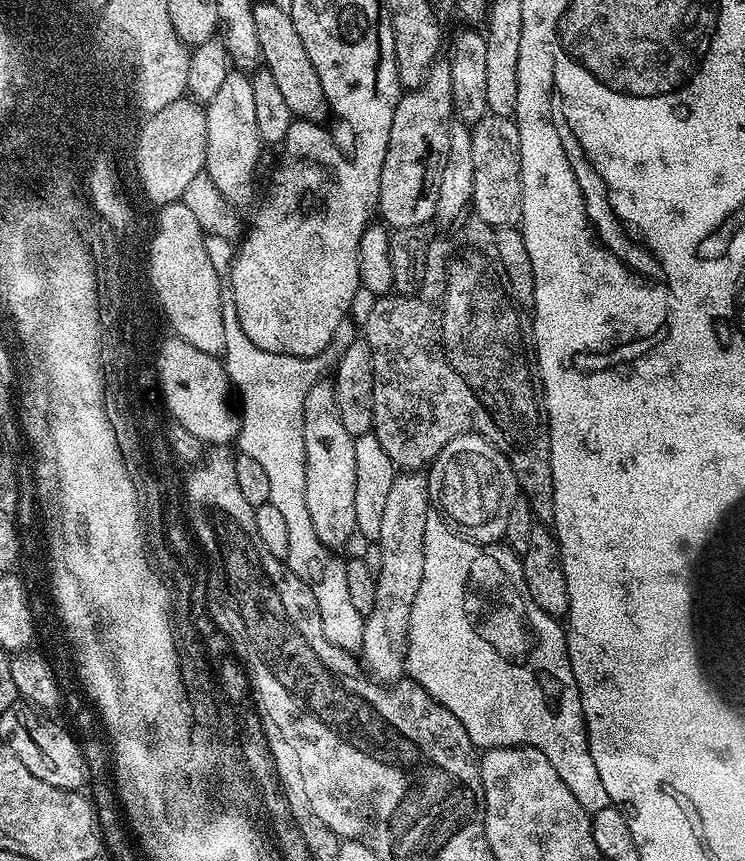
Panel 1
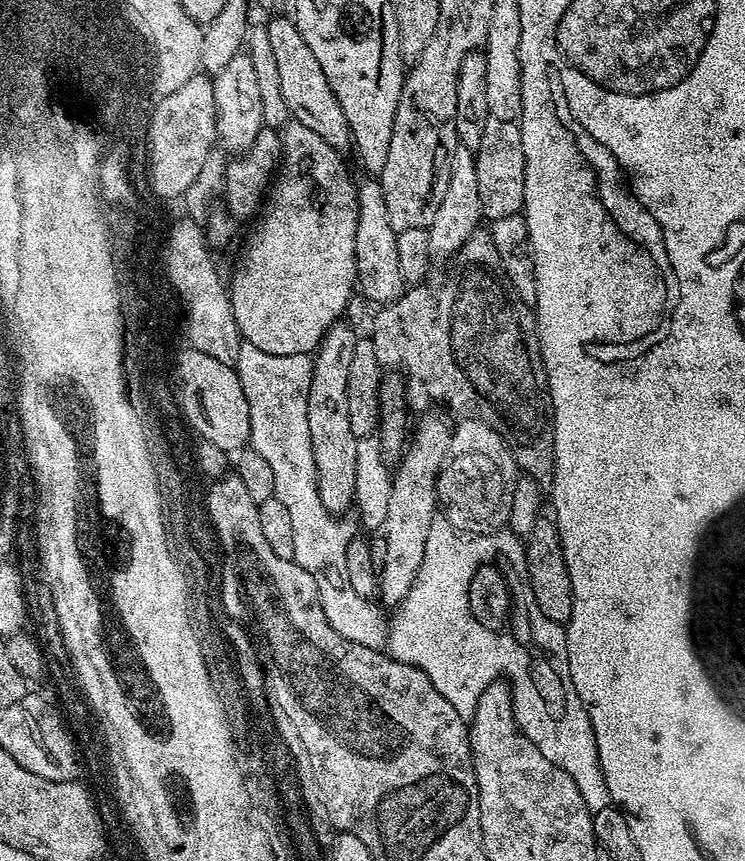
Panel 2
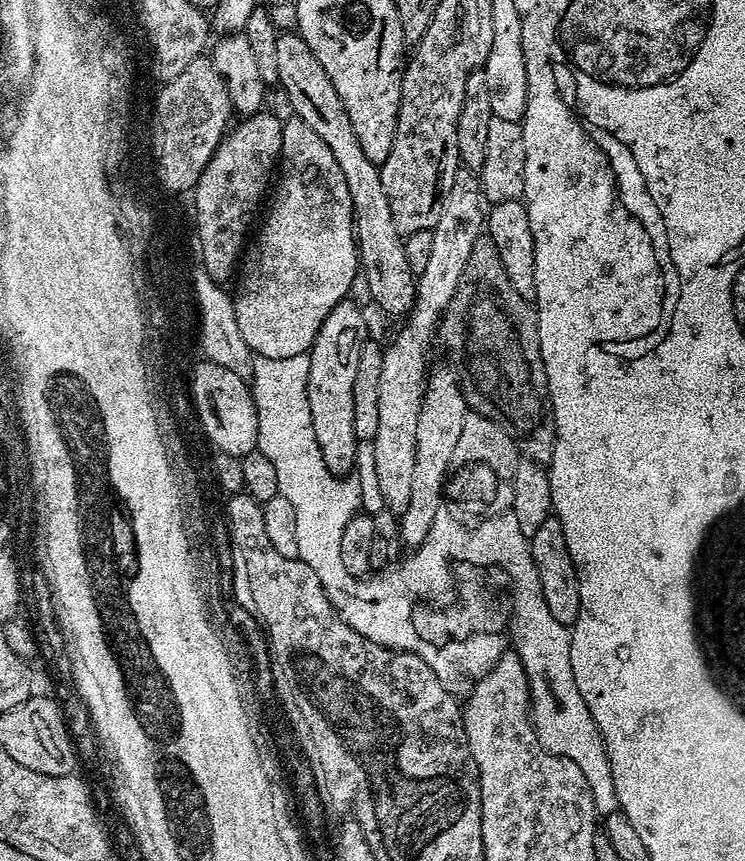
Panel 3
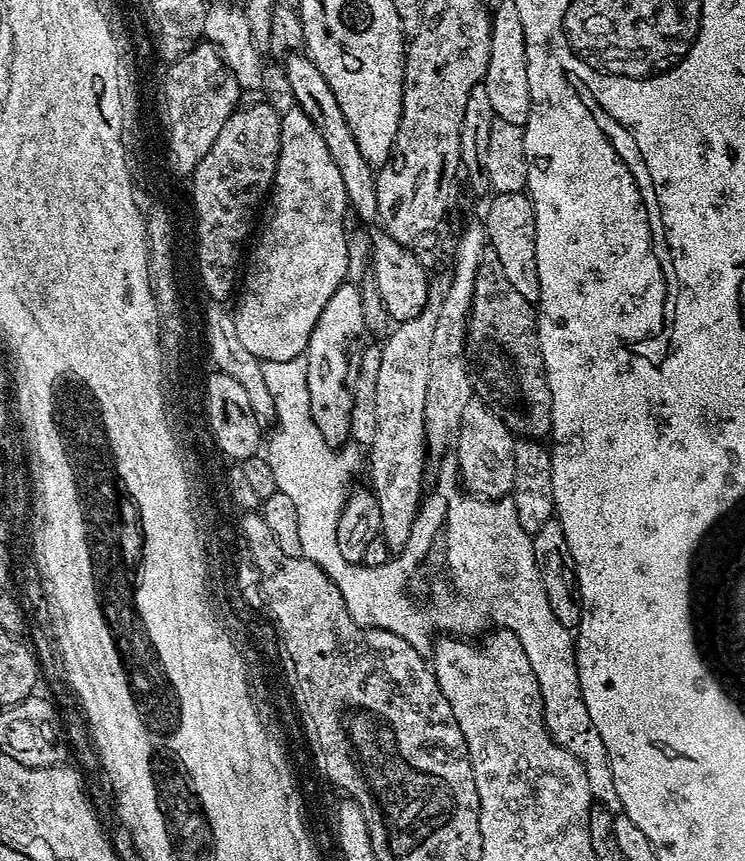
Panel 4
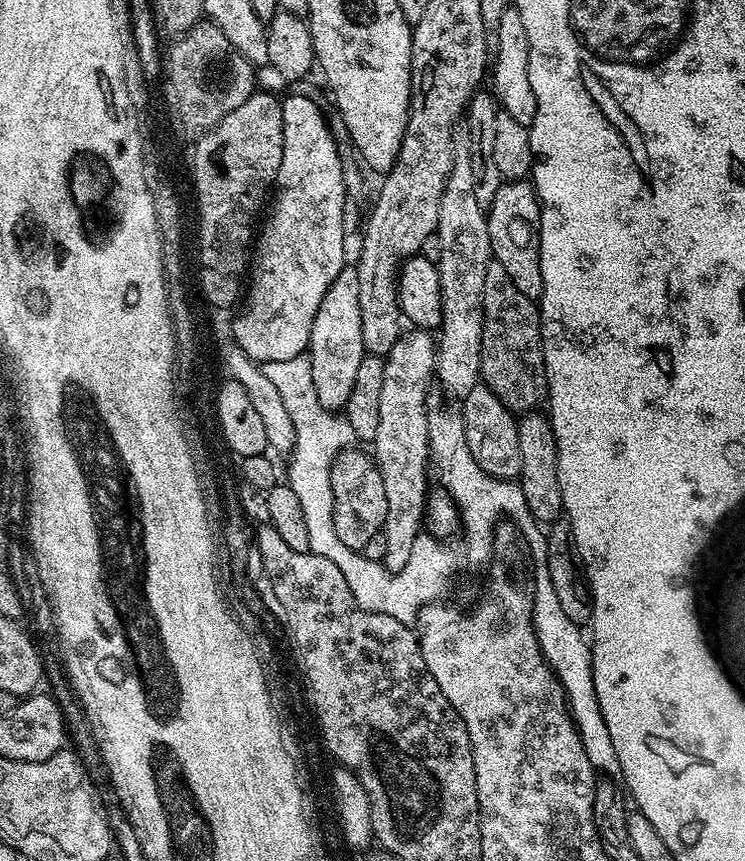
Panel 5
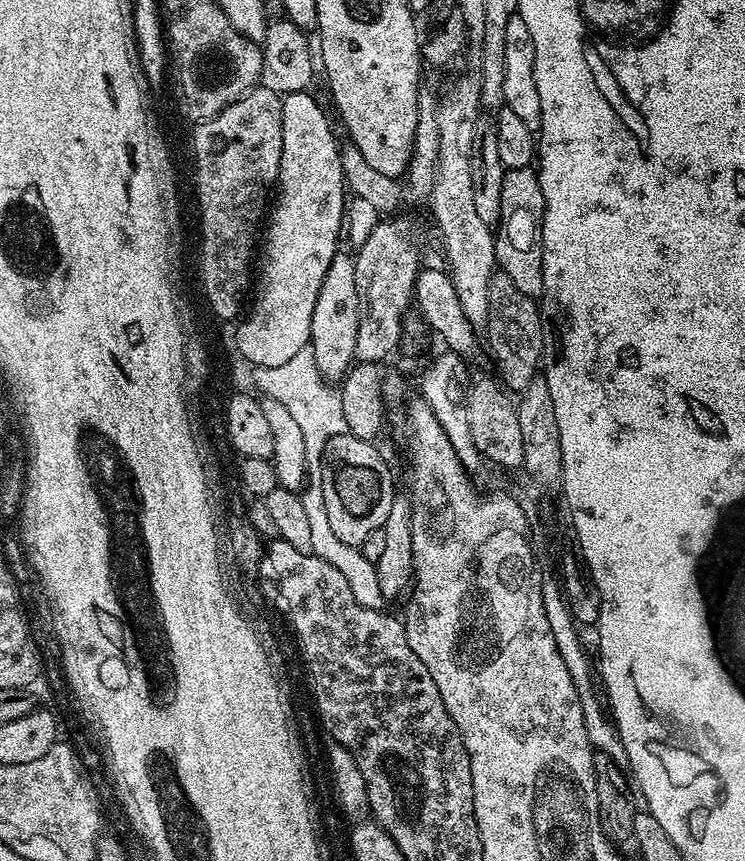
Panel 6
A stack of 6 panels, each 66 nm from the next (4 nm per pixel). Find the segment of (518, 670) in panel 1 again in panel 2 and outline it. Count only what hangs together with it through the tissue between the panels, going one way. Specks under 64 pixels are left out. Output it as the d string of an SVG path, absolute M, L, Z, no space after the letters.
M448 518L436 519L430 526L430 535L432 540L426 538L426 554L420 572L406 598L395 609L396 617L388 628L387 655L422 669L432 680L434 690L458 710L465 722L471 721L476 713L478 698L486 688L501 677L507 678L512 689L512 709L521 732L542 750L544 757L554 762L554 766L566 770L574 778L593 814L606 810L612 804L612 795L604 781L588 711L582 698L578 698L578 690L574 690L574 678L570 678L568 633L565 625L550 622L550 618L542 614L534 598L526 566L525 541L510 530L472 534L465 538L458 534Z

